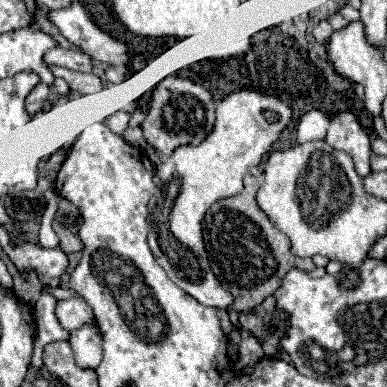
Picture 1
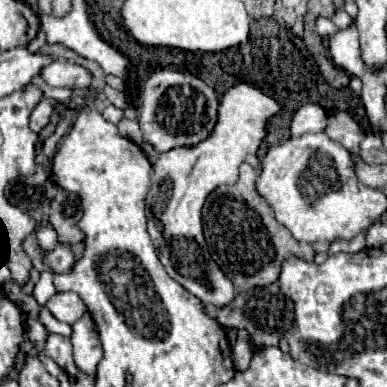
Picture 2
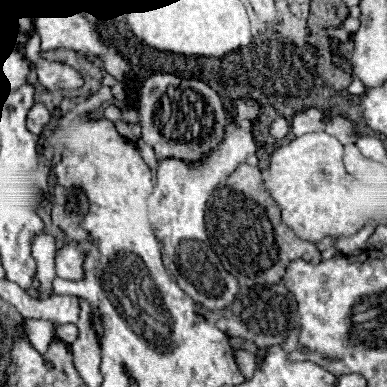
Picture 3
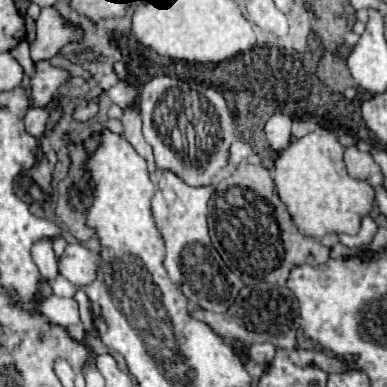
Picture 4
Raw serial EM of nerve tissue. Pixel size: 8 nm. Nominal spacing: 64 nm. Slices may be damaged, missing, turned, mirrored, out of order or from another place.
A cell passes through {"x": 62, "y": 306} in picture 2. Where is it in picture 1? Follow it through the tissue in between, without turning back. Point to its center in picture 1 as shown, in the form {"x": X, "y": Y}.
{"x": 73, "y": 314}

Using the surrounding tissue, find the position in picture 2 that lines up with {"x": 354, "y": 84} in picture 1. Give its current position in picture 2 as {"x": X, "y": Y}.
{"x": 351, "y": 77}

